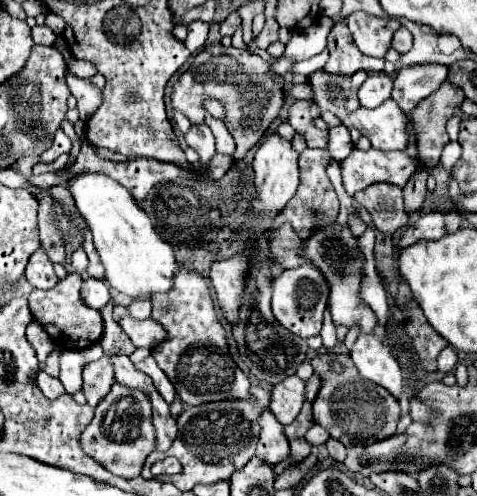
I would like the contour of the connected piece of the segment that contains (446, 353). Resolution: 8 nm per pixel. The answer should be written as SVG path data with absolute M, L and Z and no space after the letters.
M448 345L444 348L444 351L440 351L440 355L438 355L438 369L442 371L442 373L446 373L446 371L452 371L456 367L458 363L457 352Z

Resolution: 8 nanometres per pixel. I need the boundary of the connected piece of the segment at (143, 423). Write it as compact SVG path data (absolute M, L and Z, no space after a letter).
M114 383L110 393L98 403L92 423L84 429L82 449L102 463L110 473L132 479L142 471L144 459L156 449L156 431L152 425L152 411L148 397L138 389L128 389Z

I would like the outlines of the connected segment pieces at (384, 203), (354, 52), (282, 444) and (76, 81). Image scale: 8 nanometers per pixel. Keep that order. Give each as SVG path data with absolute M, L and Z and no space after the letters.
M374 183L354 195L354 199L372 215L376 229L382 235L396 233L408 221L404 209L402 187L390 183Z
M344 21L334 23L328 35L328 49L330 49L330 59L324 65L324 69L330 73L354 75L358 69L366 69L372 73L378 73L384 69L384 59L372 59L360 53Z
M270 409L262 411L262 415L258 417L258 425L260 425L260 437L258 437L256 455L270 465L278 465L290 453L284 429L270 413Z
M66 73L66 83L68 83L68 87L70 87L70 91L72 91L72 95L76 97L76 101L78 101L78 111L80 111L80 119L82 121L86 121L86 119L90 119L92 117L92 113L94 113L94 109L98 109L98 105L100 105L100 89L96 89L92 83L90 83L90 79L80 79L80 77L76 77L74 73Z

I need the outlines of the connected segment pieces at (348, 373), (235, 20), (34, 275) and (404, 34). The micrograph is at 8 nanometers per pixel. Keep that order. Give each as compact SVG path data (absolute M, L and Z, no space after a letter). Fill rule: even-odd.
M320 353L310 359L314 373L320 375L322 387L314 399L314 421L324 427L330 437L344 443L344 447L366 447L396 433L396 423L400 419L400 405L386 389L366 381L354 369L352 359L346 353ZM338 359L344 365L344 373L338 375L328 369L328 363Z
M230 13L222 23L220 23L220 35L234 35L236 27L240 25L240 17L236 13Z
M40 247L28 261L28 267L26 267L26 273L24 277L30 281L32 287L36 289L50 289L56 285L58 277L54 275L54 265L52 261L48 259L44 247Z
M400 27L396 33L394 33L394 39L392 39L392 47L398 51L398 53L406 53L412 45L412 35L406 27Z

